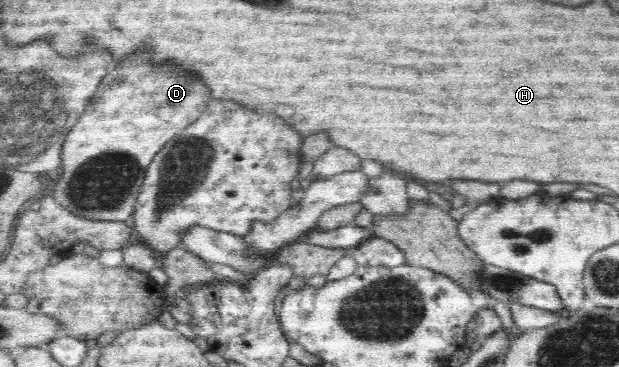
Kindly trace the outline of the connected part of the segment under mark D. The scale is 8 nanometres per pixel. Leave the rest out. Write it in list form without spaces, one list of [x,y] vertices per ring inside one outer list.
[[[141,51],[127,61],[121,61],[115,71],[103,77],[91,105],[79,116],[77,123],[64,139],[61,149],[59,179],[53,189],[53,197],[61,208],[71,213],[98,221],[123,221],[131,218],[147,169],[155,154],[167,141],[179,135],[189,123],[195,123],[203,109],[209,105],[209,91],[193,73],[171,69],[169,65],[151,67],[149,53]]]

